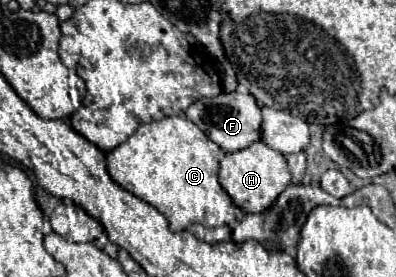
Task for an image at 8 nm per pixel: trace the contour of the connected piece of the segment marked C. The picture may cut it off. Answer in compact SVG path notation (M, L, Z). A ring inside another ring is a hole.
M164 117L162 121L140 125L128 141L112 149L106 155L106 167L114 183L130 191L132 195L140 197L142 201L150 203L152 207L156 207L168 219L172 231L184 231L192 223L200 223L206 227L232 225L240 217L242 211L234 205L230 195L218 183L218 167L220 167L222 155L224 151L214 141L210 141L190 119Z

